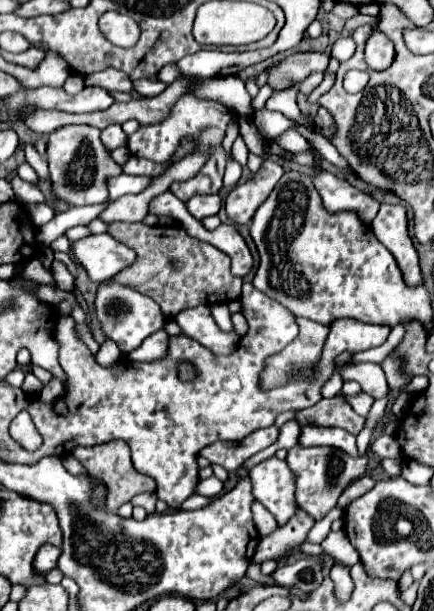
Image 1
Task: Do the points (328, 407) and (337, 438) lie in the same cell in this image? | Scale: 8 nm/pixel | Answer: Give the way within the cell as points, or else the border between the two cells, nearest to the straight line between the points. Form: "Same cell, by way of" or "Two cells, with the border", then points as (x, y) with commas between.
Two cells, with the border (301, 427), (305, 427), (308, 425), (315, 425), (318, 427), (337, 427), (342, 428), (343, 430), (347, 430), (347, 432), (354, 434), (356, 437)

